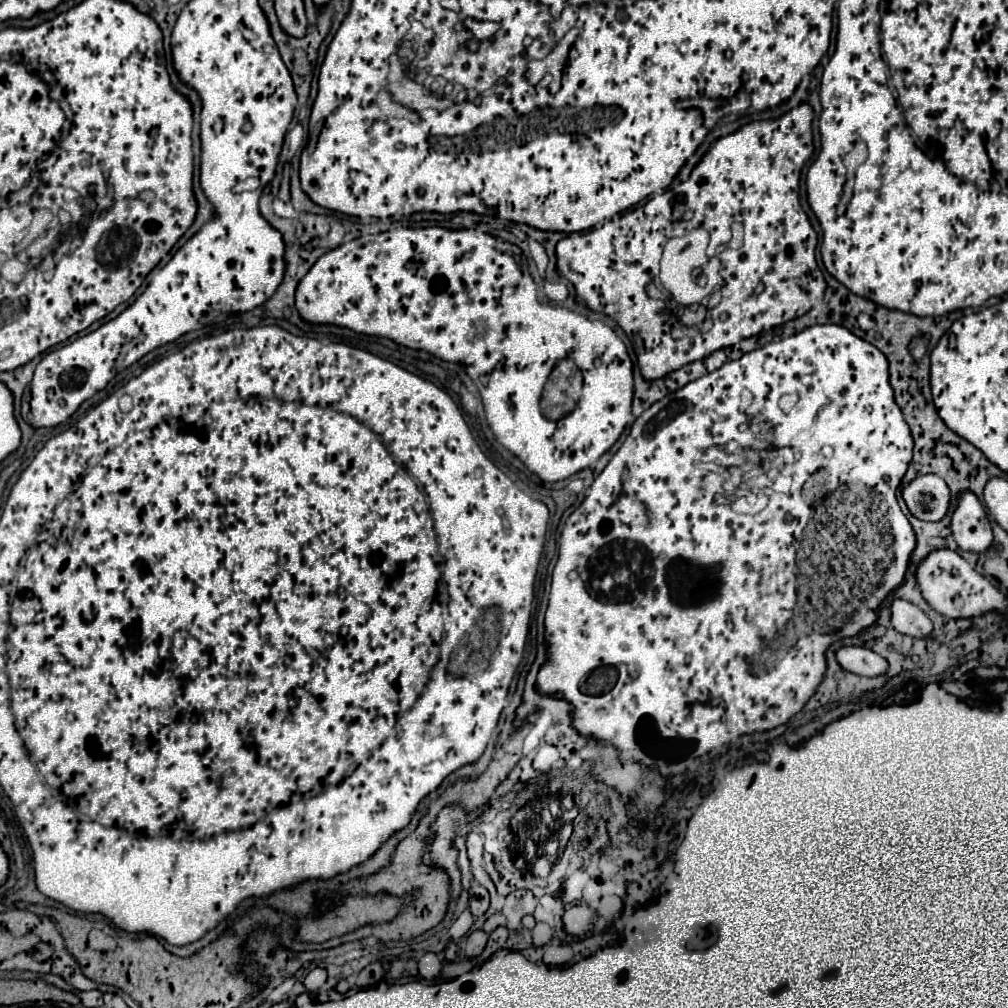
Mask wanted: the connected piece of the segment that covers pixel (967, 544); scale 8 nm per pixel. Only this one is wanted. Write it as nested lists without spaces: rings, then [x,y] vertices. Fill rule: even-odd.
[[[962,491],[952,513],[952,535],[960,549],[982,553],[992,543],[992,527],[984,505],[972,491]]]

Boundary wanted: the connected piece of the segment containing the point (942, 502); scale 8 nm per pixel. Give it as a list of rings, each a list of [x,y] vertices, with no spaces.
[[[918,475],[904,487],[902,497],[910,513],[924,521],[940,521],[950,505],[950,489],[938,475]]]

